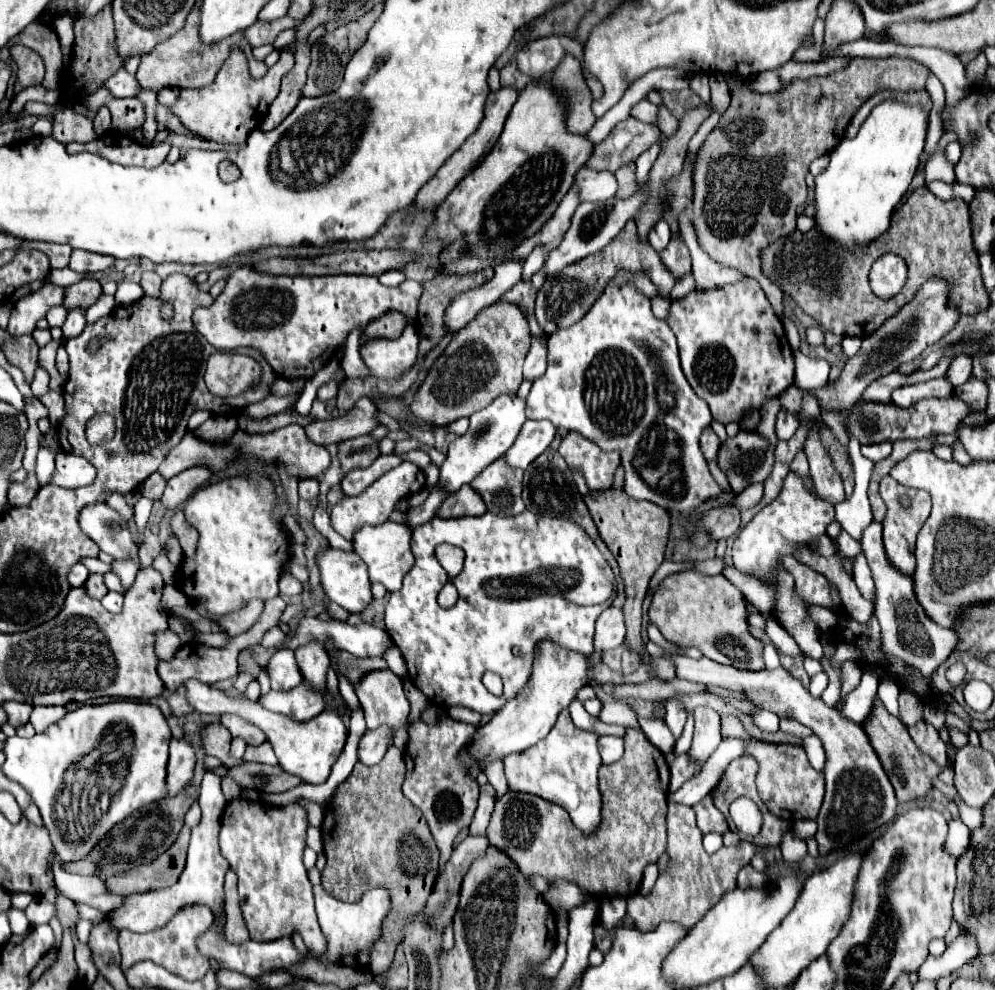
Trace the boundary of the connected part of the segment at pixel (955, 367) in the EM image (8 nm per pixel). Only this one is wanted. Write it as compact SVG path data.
M958 356L952 364L950 364L950 370L946 372L952 386L958 388L962 386L970 376L972 376L972 358L964 358L964 356Z

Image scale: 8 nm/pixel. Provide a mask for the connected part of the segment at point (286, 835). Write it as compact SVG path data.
M232 800L226 806L220 830L220 850L230 868L238 874L240 910L250 938L268 942L300 930L308 948L322 952L326 940L314 912L314 892L302 862L306 848L308 812L300 804L258 806L258 802Z

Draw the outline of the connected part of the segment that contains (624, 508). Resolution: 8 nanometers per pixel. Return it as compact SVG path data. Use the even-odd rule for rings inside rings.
M622 490L594 492L594 496L584 498L584 502L588 504L588 510L590 510L590 514L592 514L592 518L598 526L600 536L604 538L606 546L610 548L610 552L618 560L618 566L620 566L620 572L622 572L622 578L624 578L624 590L626 590L626 596L628 596L626 604L622 606L624 622L626 622L626 644L630 646L632 652L636 652L642 660L646 660L648 672L654 678L672 680L676 676L674 666L670 664L670 660L650 656L648 650L644 648L642 632L640 632L642 598L646 594L650 578L654 576L658 566L664 562L664 550L666 550L666 544L668 544L668 528L670 528L668 512L664 508L652 504L652 502L634 500Z

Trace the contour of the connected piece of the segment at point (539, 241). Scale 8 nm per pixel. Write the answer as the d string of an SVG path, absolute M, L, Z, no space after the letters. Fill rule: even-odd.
M572 186L568 190L568 194L564 196L564 200L560 202L556 214L546 222L546 226L540 230L540 234L536 234L536 236L528 238L526 242L522 242L516 250L510 252L508 258L526 258L532 252L534 246L544 246L548 252L554 250L560 244L564 232L568 230L570 218L574 214L576 206L578 206L578 190L576 190L576 186Z

